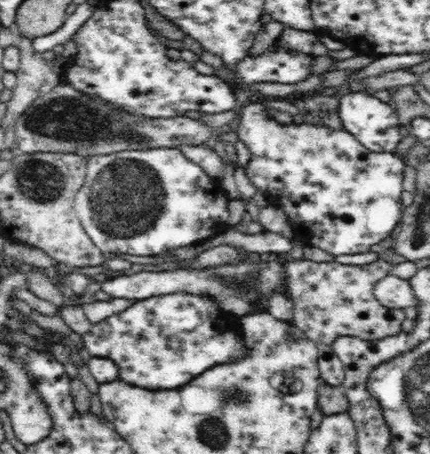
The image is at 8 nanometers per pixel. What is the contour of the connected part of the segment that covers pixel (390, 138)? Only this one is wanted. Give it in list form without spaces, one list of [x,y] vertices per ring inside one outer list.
[[[368,91],[350,92],[339,99],[339,116],[346,131],[349,131],[364,147],[374,153],[390,153],[400,140],[400,120],[392,104],[382,103]]]

